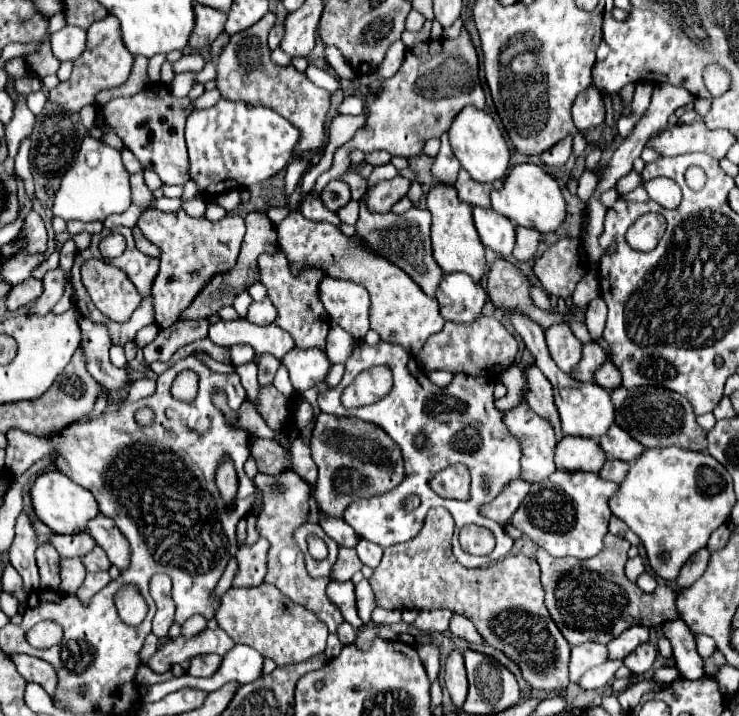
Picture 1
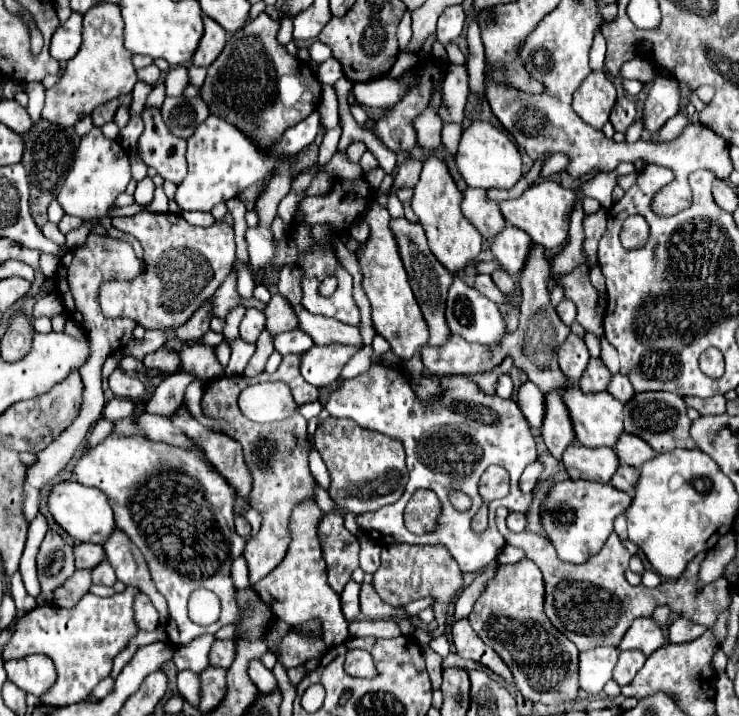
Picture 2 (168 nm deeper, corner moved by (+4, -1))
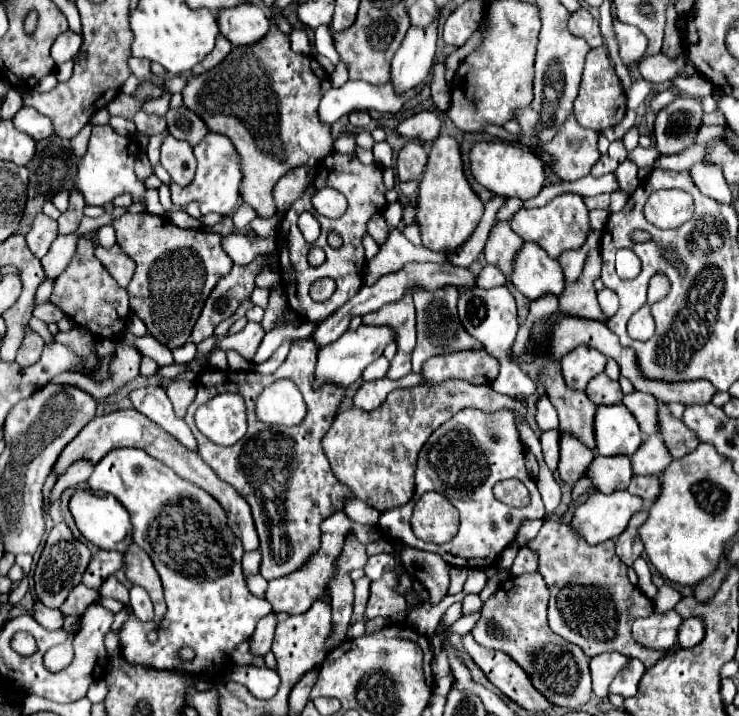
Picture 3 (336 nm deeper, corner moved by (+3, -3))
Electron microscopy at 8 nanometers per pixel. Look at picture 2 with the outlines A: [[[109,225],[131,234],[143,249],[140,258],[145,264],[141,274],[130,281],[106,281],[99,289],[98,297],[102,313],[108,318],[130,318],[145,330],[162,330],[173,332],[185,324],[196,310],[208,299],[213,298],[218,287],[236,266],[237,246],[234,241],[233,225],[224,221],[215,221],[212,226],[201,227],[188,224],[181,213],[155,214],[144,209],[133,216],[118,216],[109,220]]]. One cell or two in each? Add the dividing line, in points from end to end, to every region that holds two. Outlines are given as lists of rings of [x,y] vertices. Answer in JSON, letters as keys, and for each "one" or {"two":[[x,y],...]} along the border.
{"A":"one"}

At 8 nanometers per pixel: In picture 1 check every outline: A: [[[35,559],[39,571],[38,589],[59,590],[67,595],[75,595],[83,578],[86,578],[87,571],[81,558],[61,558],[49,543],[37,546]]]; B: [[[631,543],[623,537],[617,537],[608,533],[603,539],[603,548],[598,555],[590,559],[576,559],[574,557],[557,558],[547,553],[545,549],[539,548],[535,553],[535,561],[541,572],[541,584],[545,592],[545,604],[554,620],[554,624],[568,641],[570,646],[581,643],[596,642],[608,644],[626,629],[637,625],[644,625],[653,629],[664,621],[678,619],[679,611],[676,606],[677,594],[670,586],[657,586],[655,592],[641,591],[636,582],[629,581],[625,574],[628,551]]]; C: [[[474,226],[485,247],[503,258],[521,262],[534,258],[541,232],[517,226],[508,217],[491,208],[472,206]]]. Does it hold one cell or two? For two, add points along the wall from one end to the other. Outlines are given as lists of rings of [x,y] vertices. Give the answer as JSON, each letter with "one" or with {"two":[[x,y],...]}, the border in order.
{"A":{"two":[[61,558],[58,561],[59,589]]},"B":"one","C":{"two":[[516,225],[514,227],[514,243],[510,253],[511,256]]}}

